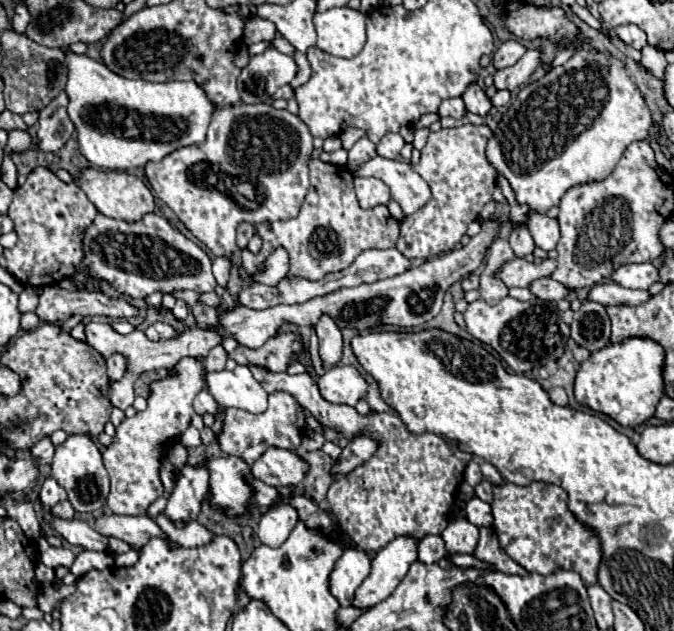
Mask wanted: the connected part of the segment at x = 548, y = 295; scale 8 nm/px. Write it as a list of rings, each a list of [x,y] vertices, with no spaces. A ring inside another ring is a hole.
[[[538,278],[538,282],[530,284],[530,290],[534,296],[538,296],[540,300],[564,300],[570,296],[570,288],[552,280],[552,278]]]

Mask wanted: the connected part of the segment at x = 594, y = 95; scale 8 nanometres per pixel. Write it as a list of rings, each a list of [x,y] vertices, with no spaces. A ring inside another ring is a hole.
[[[582,48],[566,64],[550,68],[550,72],[546,72],[540,80],[518,92],[516,100],[502,116],[498,130],[490,138],[486,154],[492,166],[508,178],[516,200],[546,214],[548,208],[560,202],[568,188],[606,178],[606,174],[610,174],[610,170],[618,164],[628,144],[648,136],[650,124],[650,110],[624,64],[608,52]]]

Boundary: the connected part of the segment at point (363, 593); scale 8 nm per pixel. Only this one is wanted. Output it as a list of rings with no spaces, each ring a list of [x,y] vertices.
[[[398,536],[386,548],[382,548],[376,558],[372,558],[370,576],[356,590],[354,606],[372,608],[386,600],[406,576],[410,564],[418,560],[418,542],[420,540],[414,536]]]

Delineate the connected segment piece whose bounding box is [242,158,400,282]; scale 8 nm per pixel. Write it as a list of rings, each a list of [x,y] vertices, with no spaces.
[[[318,158],[310,162],[310,190],[298,212],[298,216],[284,222],[262,222],[258,224],[258,234],[264,246],[258,254],[250,254],[248,248],[242,250],[242,268],[254,276],[264,268],[266,258],[276,250],[284,248],[290,258],[288,278],[320,280],[330,272],[348,268],[358,254],[370,248],[394,248],[400,234],[400,224],[394,220],[386,206],[376,206],[364,210],[354,194],[352,172],[344,166],[326,164]]]

